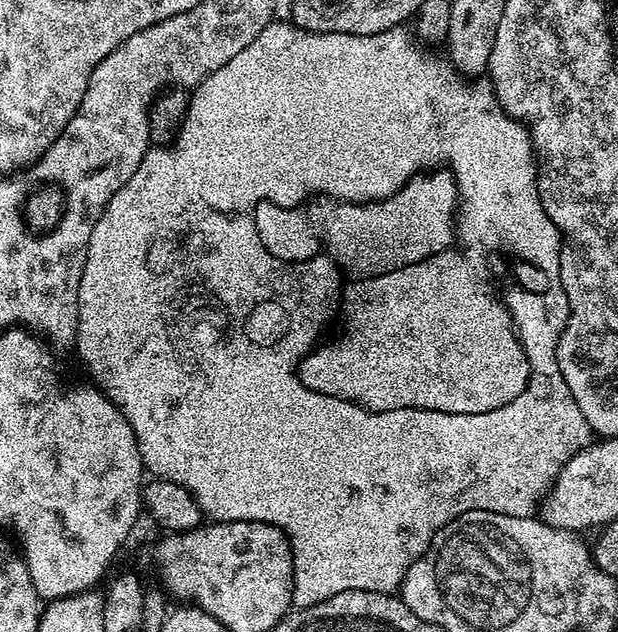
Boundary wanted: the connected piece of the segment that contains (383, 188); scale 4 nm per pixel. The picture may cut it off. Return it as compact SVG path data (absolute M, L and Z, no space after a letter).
M273 21L268 27L261 29L257 38L250 45L245 45L245 49L241 49L241 53L237 53L233 61L221 65L221 69L214 71L208 79L202 79L199 86L190 92L187 112L173 142L170 145L155 145L147 150L141 165L137 165L137 173L133 173L133 177L129 177L125 185L115 190L97 225L93 225L79 286L77 352L79 351L80 361L91 374L90 382L107 395L109 401L117 405L125 421L129 421L129 429L133 429L143 466L154 478L168 479L189 489L208 520L216 523L253 521L268 523L283 530L291 544L291 560L295 561L299 559L299 555L303 555L303 599L307 599L307 607L312 607L346 591L398 592L403 586L405 573L411 568L413 561L417 561L431 548L437 532L465 513L488 511L505 513L505 517L534 516L540 510L540 504L551 490L562 467L592 442L593 432L589 421L585 421L581 414L581 409L577 409L577 401L573 401L573 393L569 393L565 377L559 375L557 345L561 333L567 328L567 318L571 312L561 289L543 295L512 289L505 295L507 311L515 323L519 343L525 349L525 357L531 366L531 380L528 381L527 388L517 396L519 403L509 401L509 405L484 415L445 421L442 411L426 411L416 407L368 411L358 403L310 391L299 383L297 372L300 361L315 350L324 338L323 330L340 310L341 268L323 253L303 262L289 263L267 252L258 240L257 229L254 227L255 204L271 200L274 203L296 205L295 203L302 204L308 197L315 196L330 197L345 203L377 203L380 199L388 199L390 195L399 192L414 175L446 165L459 187L457 235L460 240L467 242L464 244L468 248L488 247L491 251L508 251L515 255L513 257L516 260L531 262L549 276L555 277L559 273L559 254L563 241L557 225L549 221L541 205L537 189L539 173L531 134L522 123L507 116L490 86L467 87L468 80L452 66L451 60L442 54L434 55L431 52L434 50L421 45L420 40L402 26L373 33L371 36L357 36L337 31L319 34L300 30L287 21L279 22Z

